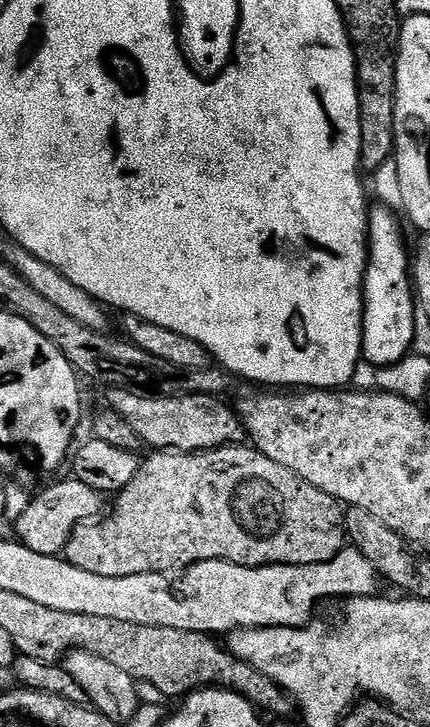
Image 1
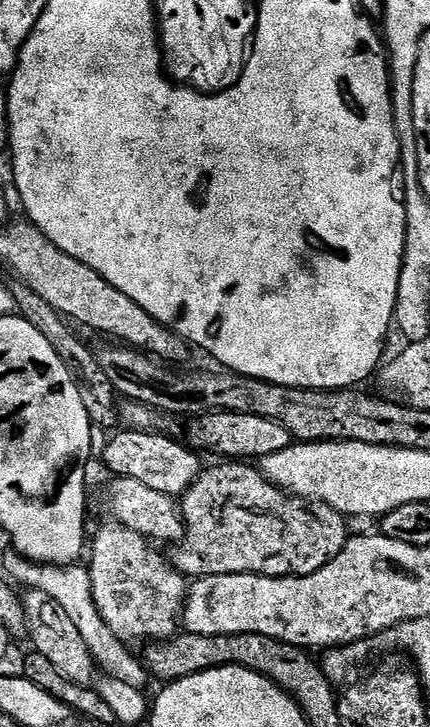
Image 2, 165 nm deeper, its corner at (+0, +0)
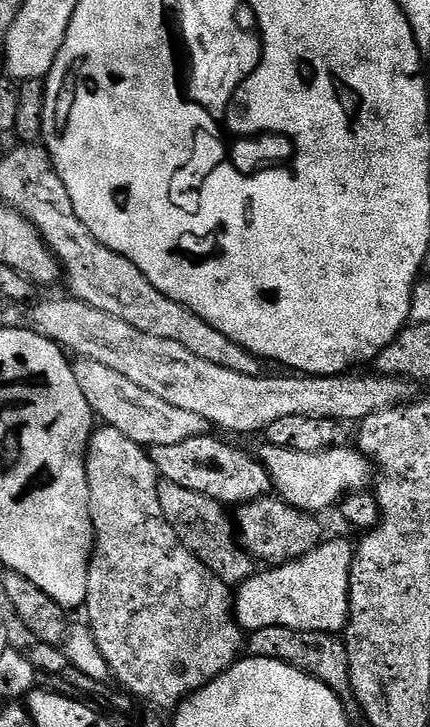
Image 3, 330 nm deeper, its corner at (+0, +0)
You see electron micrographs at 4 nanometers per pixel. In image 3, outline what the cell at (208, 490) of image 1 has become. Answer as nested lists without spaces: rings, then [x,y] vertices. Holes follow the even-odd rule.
[[[279,498],[251,500],[241,504],[234,512],[234,527],[238,533],[238,543],[253,561],[261,565],[279,566],[289,564],[291,560],[302,558],[312,552],[321,543],[320,524],[315,515],[299,512]]]

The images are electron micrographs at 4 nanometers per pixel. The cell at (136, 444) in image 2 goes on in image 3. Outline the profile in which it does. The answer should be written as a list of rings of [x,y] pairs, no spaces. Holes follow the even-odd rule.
[[[215,434],[186,438],[186,442],[174,442],[174,446],[154,446],[150,455],[157,473],[163,479],[174,482],[177,486],[186,486],[186,490],[198,490],[198,494],[206,494],[206,498],[214,498],[225,506],[239,506],[248,504],[251,500],[262,500],[273,491],[270,474],[253,453],[251,456],[250,453],[219,440]]]

